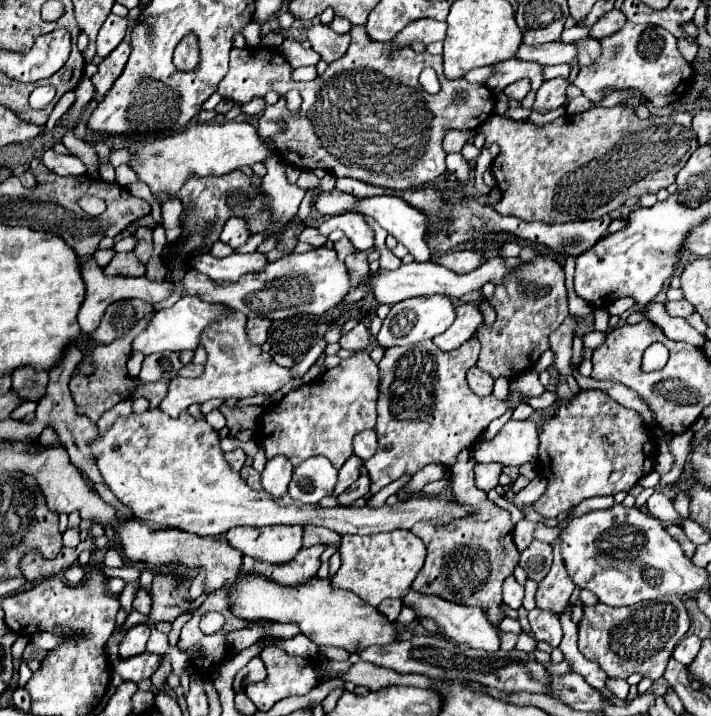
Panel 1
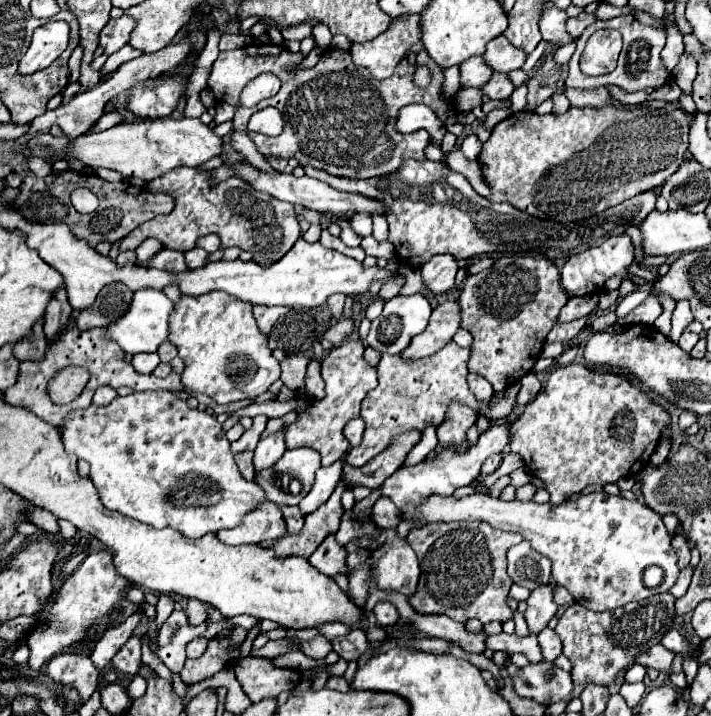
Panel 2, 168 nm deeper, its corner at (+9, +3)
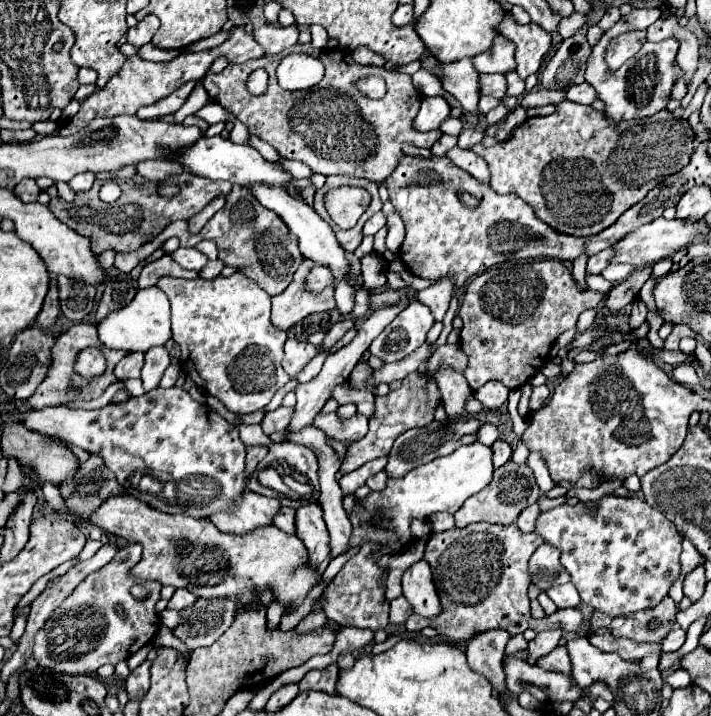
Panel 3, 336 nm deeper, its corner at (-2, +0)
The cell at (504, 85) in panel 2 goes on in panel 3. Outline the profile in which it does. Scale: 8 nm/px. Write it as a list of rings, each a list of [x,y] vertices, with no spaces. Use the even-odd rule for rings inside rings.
[[[501,73],[483,75],[483,95],[493,95],[501,99],[507,93],[507,79]]]

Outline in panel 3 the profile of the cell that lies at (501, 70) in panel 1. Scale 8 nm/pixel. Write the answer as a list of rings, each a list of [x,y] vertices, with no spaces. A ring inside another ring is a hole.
[[[461,59],[459,63],[443,65],[443,87],[451,93],[465,111],[477,113],[475,103],[481,97],[481,81],[479,71],[475,69],[471,59]]]

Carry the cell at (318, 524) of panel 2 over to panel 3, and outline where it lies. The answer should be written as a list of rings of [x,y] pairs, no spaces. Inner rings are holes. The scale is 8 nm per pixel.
[[[387,457],[375,459],[375,463],[367,463],[367,465],[355,469],[353,473],[343,475],[343,477],[339,479],[339,485],[341,485],[341,489],[343,489],[343,495],[347,497],[347,495],[355,493],[359,487],[363,487],[369,477],[373,477],[377,471],[381,471],[381,469],[385,467],[385,463],[387,463]]]

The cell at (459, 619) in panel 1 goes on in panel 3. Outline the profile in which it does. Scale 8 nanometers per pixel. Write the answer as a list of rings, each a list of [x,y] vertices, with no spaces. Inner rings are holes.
[[[555,647],[551,653],[545,657],[537,659],[537,665],[543,667],[545,671],[567,671],[571,675],[571,663],[567,659],[567,649],[565,647]]]

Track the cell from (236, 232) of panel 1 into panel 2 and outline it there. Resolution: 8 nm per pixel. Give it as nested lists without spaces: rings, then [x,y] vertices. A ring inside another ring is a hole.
[[[208,234],[208,236],[202,236],[202,238],[196,242],[196,246],[204,248],[208,254],[212,254],[212,252],[216,252],[216,250],[220,248],[220,238],[218,238],[216,234]]]

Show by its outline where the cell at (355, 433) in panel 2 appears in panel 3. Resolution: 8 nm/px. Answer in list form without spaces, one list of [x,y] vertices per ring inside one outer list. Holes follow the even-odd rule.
[[[335,413],[329,415],[317,415],[313,421],[315,427],[327,431],[329,437],[337,439],[337,441],[359,441],[367,435],[369,431],[369,419],[365,415],[355,413],[351,419],[341,421]]]

